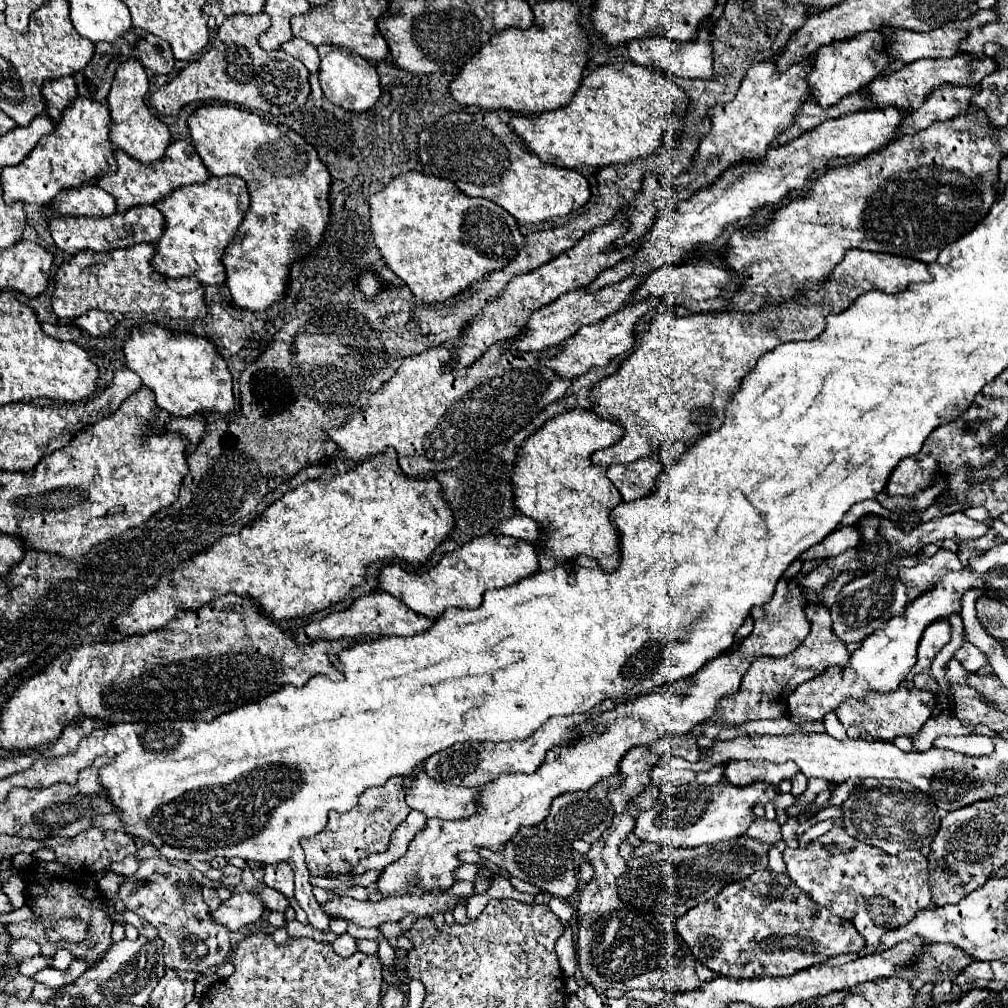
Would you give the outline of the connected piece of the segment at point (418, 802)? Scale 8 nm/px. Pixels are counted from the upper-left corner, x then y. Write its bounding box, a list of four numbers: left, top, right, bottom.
[405,773,481,819]

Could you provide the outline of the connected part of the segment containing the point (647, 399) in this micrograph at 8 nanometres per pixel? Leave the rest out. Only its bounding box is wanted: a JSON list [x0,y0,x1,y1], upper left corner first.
[589,249,931,465]

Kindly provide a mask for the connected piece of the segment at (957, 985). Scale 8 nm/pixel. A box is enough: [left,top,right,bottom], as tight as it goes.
[952,961,994,992]

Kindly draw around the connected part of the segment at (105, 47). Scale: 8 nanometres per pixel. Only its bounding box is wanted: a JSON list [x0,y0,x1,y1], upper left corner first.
[73,27,175,105]

